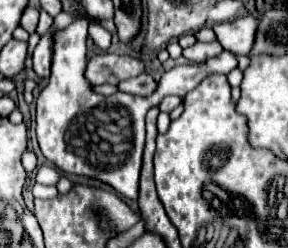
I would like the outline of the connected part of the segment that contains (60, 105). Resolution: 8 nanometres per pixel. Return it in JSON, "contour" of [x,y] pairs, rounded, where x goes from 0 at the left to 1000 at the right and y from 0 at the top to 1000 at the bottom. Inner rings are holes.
{"contour":[[[271,73],[264,89],[250,89],[229,121],[208,121],[188,145],[188,226],[181,226],[181,298],[167,339],[153,347],[153,363],[139,371],[132,403],[125,403],[125,540],[132,540],[132,581],[146,621],[215,694],[229,702],[271,702],[271,710],[306,710],[326,726],[347,726],[361,742],[382,742],[410,782],[451,798],[451,806],[479,806],[479,718],[486,718],[486,669],[493,669],[493,605],[503,589],[507,452],[521,435],[535,435],[542,419],[563,411],[569,387],[625,387],[639,395],[660,363],[674,363],[694,323],[708,323],[722,298],[799,298],[819,266],[826,242],[813,218],[799,210],[771,210],[750,234],[729,234],[708,258],[660,258],[660,266],[604,266],[590,290],[576,290],[556,331],[549,355],[528,387],[507,395],[479,395],[458,379],[424,379],[403,371],[396,387],[354,387],[333,379],[319,363],[319,339],[299,323],[292,290],[299,290],[299,153],[306,153],[306,81],[299,73]]]}

